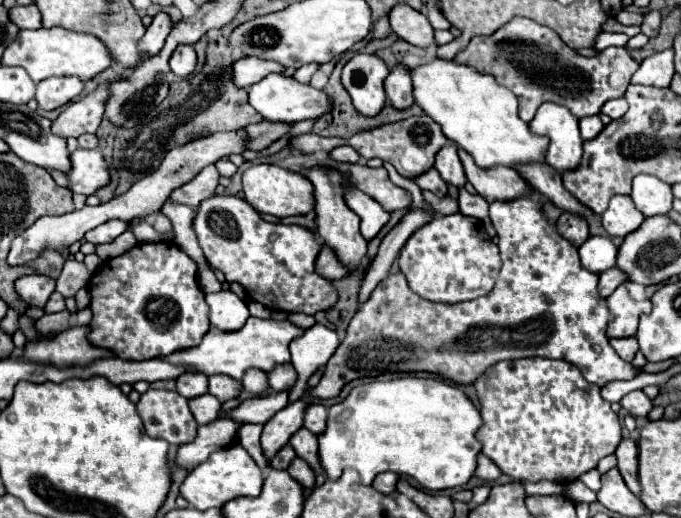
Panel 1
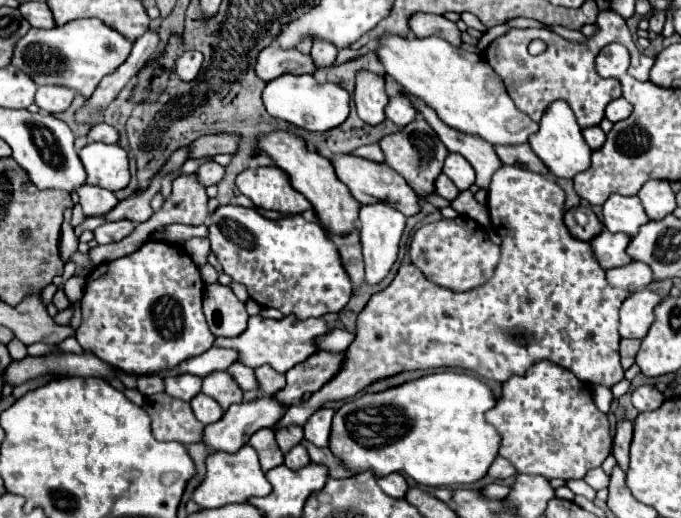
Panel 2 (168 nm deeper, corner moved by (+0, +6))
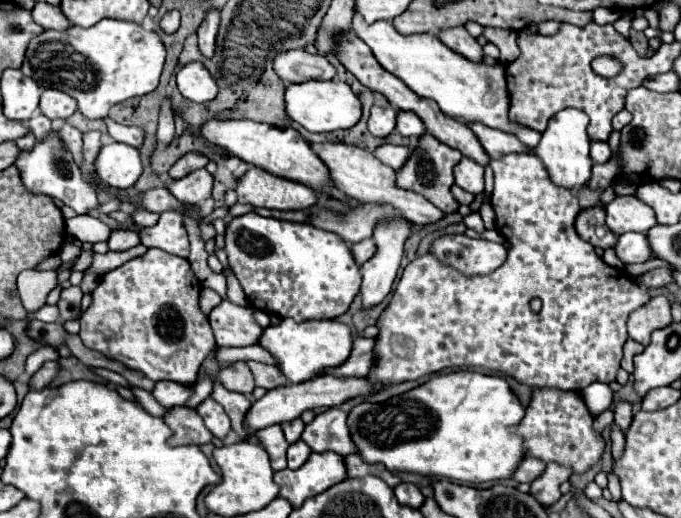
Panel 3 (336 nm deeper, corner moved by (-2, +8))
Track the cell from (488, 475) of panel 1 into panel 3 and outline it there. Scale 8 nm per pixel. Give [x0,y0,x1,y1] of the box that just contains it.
[514,456,544,482]

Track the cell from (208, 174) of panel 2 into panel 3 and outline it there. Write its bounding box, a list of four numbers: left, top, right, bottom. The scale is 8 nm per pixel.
[168,168,214,204]

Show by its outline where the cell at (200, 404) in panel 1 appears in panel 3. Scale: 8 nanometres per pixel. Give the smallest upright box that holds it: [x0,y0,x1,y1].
[196,398,230,438]

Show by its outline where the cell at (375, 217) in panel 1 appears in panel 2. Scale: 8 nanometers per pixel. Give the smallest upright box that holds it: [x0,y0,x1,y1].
[360,202,406,286]

